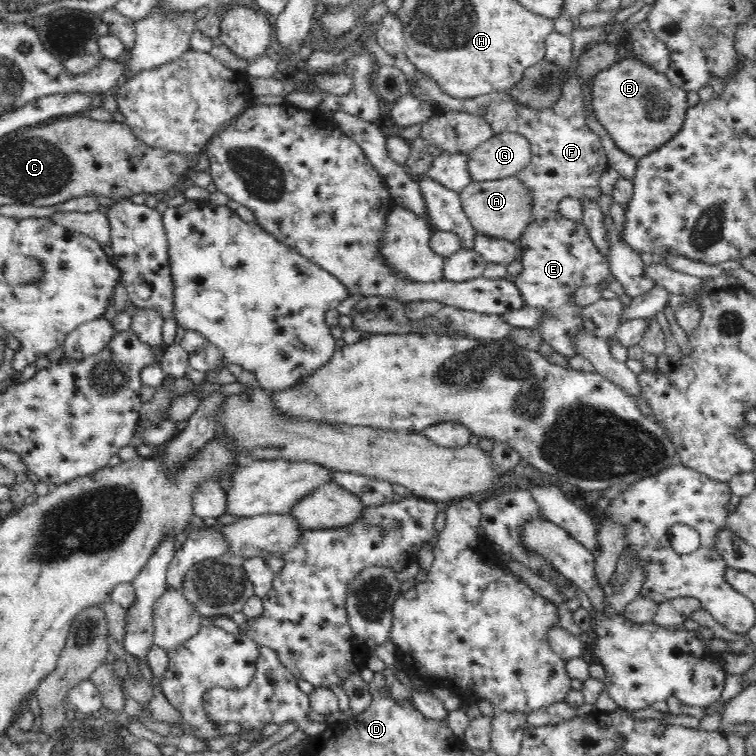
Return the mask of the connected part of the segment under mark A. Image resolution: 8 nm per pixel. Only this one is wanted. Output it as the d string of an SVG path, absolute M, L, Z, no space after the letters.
M516 176L481 183L470 181L459 192L459 197L463 211L478 235L518 242L530 225L531 197Z

